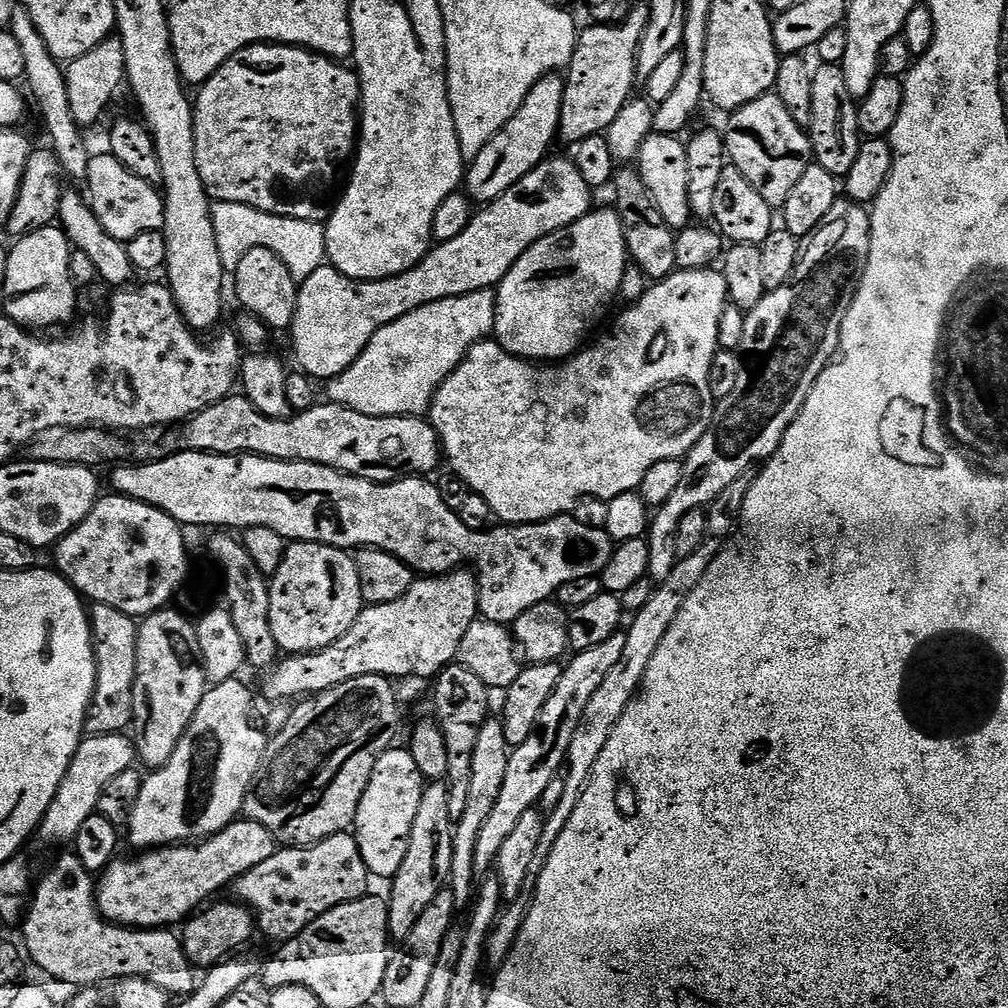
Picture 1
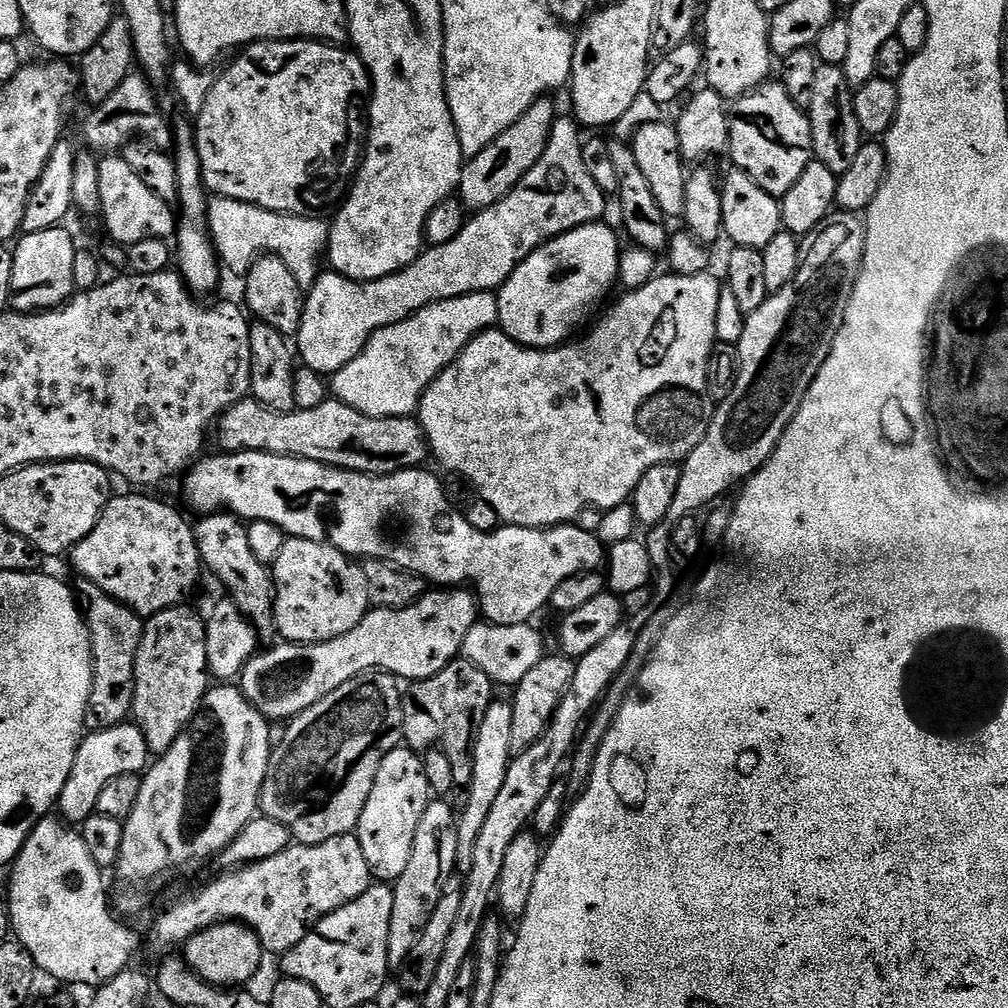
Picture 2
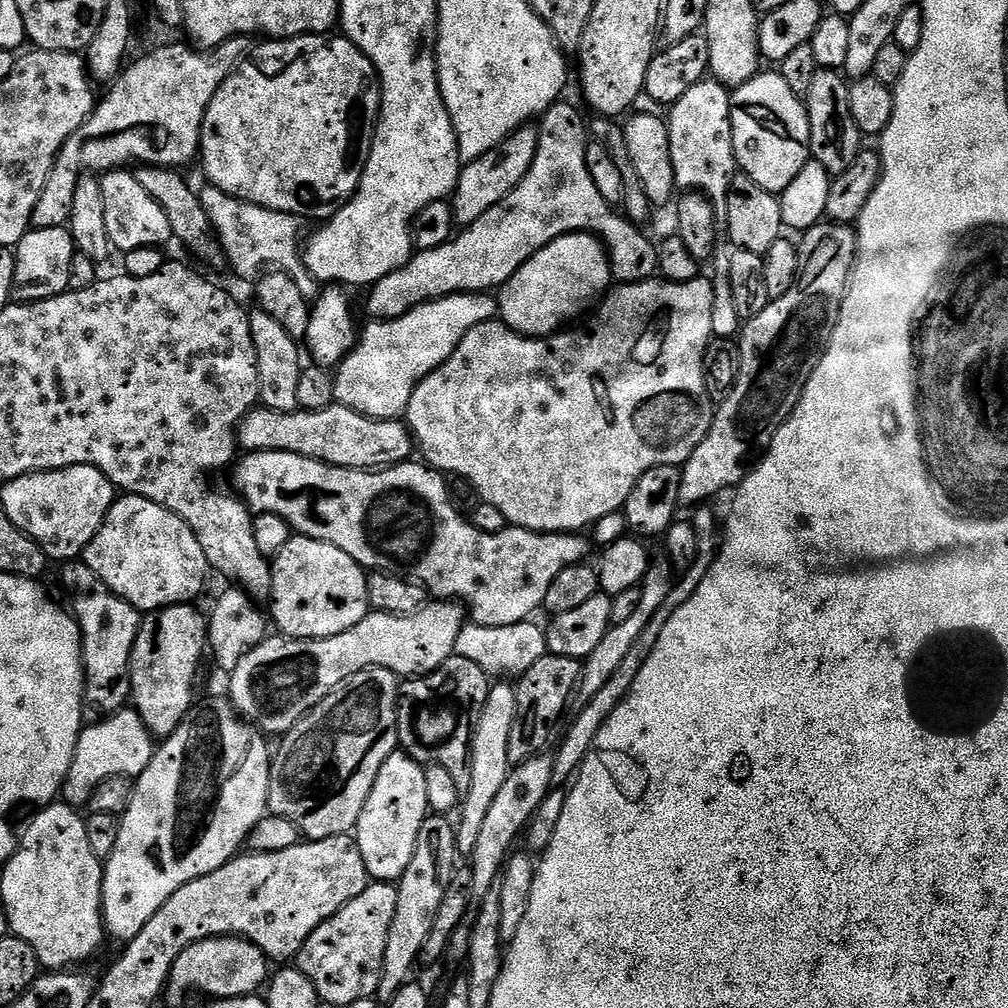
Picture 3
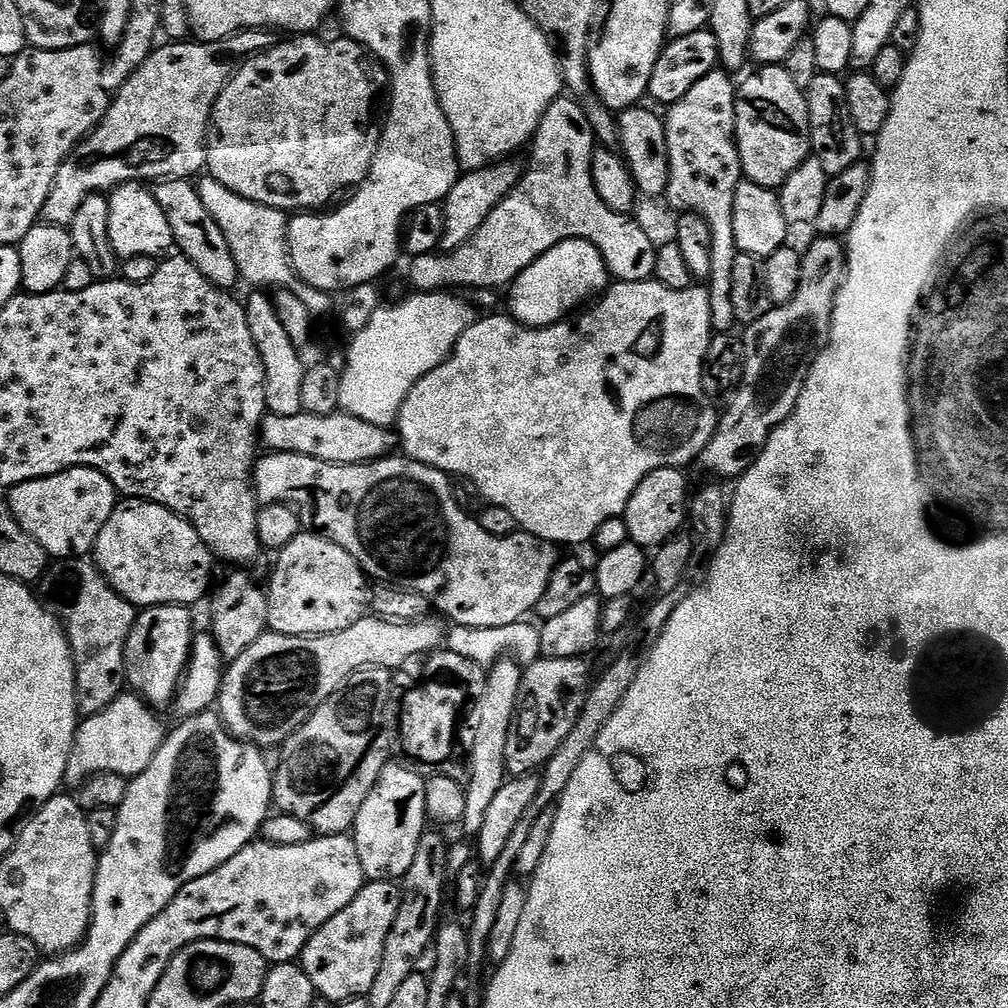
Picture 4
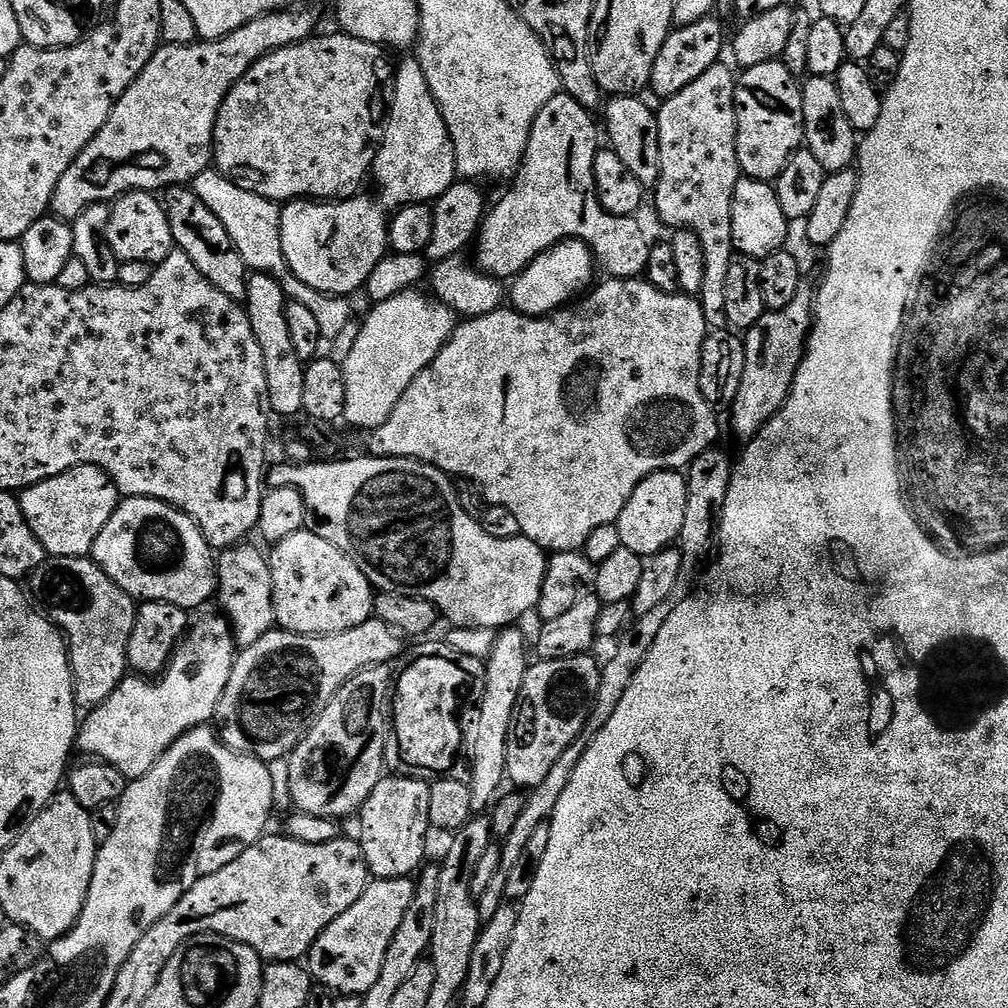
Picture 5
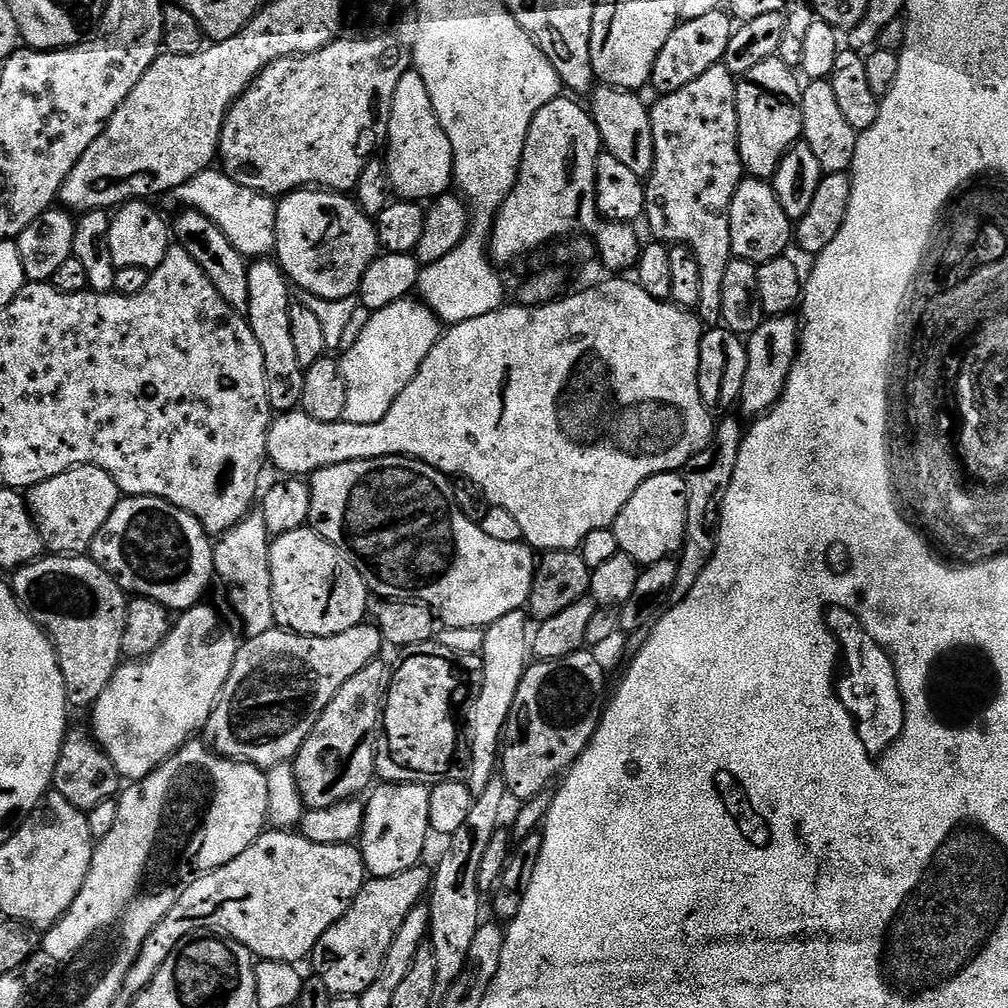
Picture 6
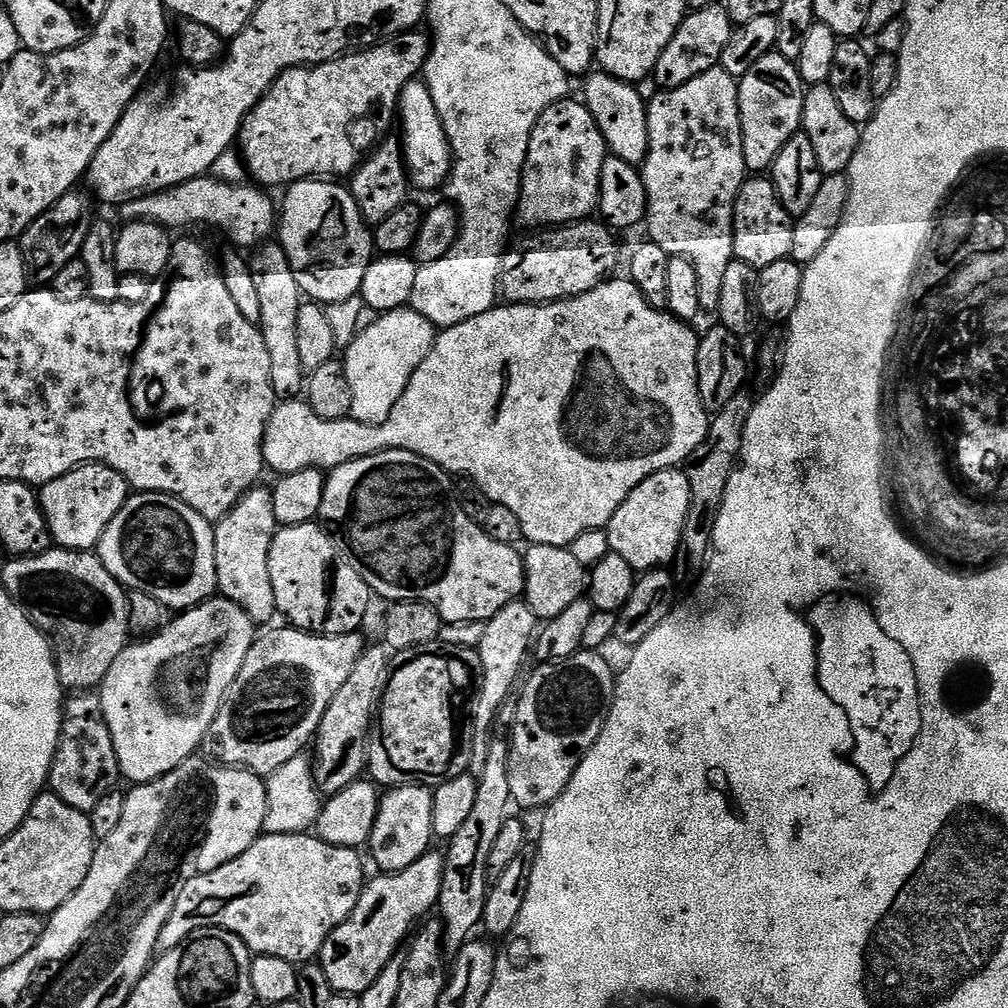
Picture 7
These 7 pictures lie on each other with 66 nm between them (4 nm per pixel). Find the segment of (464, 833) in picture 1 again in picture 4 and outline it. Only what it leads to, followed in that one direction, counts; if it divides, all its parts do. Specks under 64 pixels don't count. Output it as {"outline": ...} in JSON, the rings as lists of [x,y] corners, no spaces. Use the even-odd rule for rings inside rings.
{"outline":[[[503,658],[487,669],[486,690],[467,709],[458,728],[458,740],[468,751],[468,780],[466,779],[466,814],[462,828],[469,834],[482,830],[482,822],[486,819],[486,809],[494,802],[498,790],[502,790],[506,779],[504,759],[506,758],[506,738],[510,734],[510,726],[514,718],[514,710],[518,702],[518,690],[522,686],[524,668],[512,658]]]}

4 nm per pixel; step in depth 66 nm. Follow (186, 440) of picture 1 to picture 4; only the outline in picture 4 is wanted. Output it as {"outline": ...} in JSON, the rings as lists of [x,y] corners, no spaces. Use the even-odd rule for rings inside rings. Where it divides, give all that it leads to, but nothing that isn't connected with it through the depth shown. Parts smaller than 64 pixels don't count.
{"outline":[[[343,410],[329,416],[310,414],[305,411],[299,412],[296,416],[268,414],[260,422],[258,436],[268,452],[297,452],[303,456],[318,458],[322,462],[330,462],[331,464],[371,464],[374,460],[385,459],[398,444],[397,433],[392,428],[383,428],[382,426],[374,426],[370,422],[362,422],[362,418],[354,418]]]}

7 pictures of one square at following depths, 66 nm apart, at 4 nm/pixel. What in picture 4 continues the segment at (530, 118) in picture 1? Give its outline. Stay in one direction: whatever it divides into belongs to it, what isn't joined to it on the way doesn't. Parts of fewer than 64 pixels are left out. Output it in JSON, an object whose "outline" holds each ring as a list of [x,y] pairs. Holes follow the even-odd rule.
{"outline":[[[505,158],[473,172],[464,172],[442,202],[446,214],[446,228],[445,233],[442,234],[439,251],[447,254],[458,250],[458,246],[470,242],[478,226],[482,226],[482,222],[490,218],[490,210],[494,210],[494,206],[498,206],[498,202],[507,198],[510,190],[514,190],[514,186],[518,186],[521,175],[522,164],[519,164],[516,158]]]}

